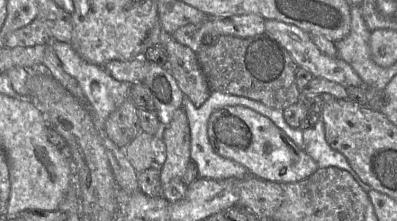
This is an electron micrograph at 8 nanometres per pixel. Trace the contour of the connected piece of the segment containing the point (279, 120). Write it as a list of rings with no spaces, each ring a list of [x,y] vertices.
[[[212,91],[209,98],[201,107],[195,107],[191,100],[187,96],[184,96],[182,107],[186,113],[190,129],[190,158],[197,165],[199,178],[211,180],[244,179],[246,176],[250,175],[248,170],[240,163],[220,156],[214,150],[208,138],[208,121],[211,114],[220,108],[236,105],[247,107],[264,117],[267,117],[279,127],[297,147],[302,150],[305,149],[303,131],[300,128],[290,127],[284,119],[282,110],[269,108],[258,101],[246,97],[225,94],[217,91]]]

